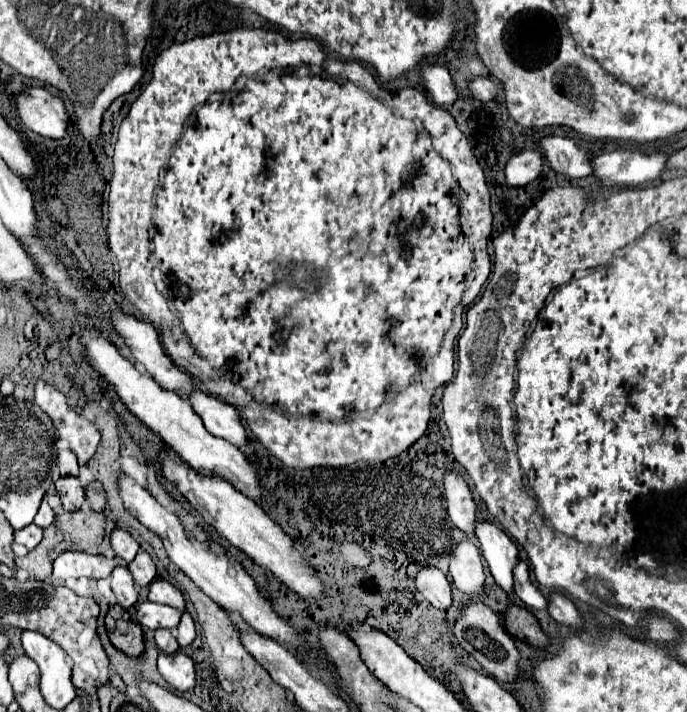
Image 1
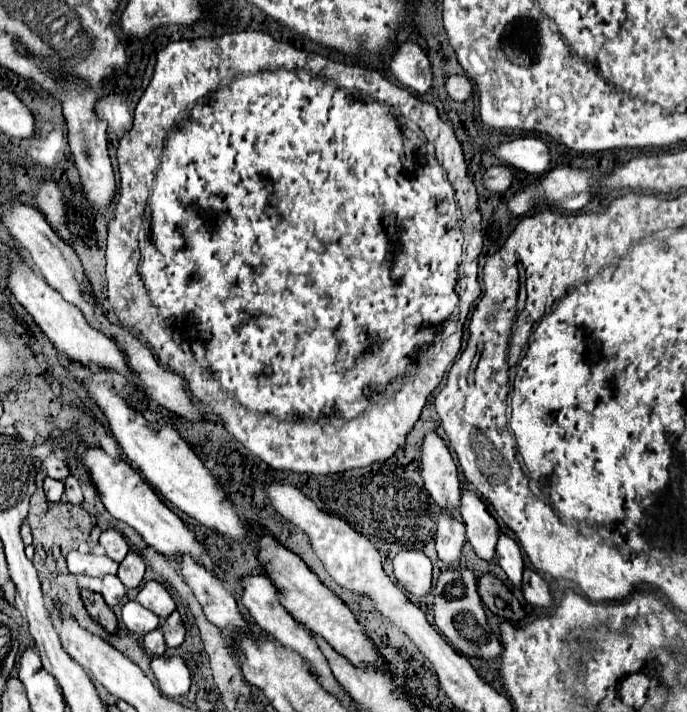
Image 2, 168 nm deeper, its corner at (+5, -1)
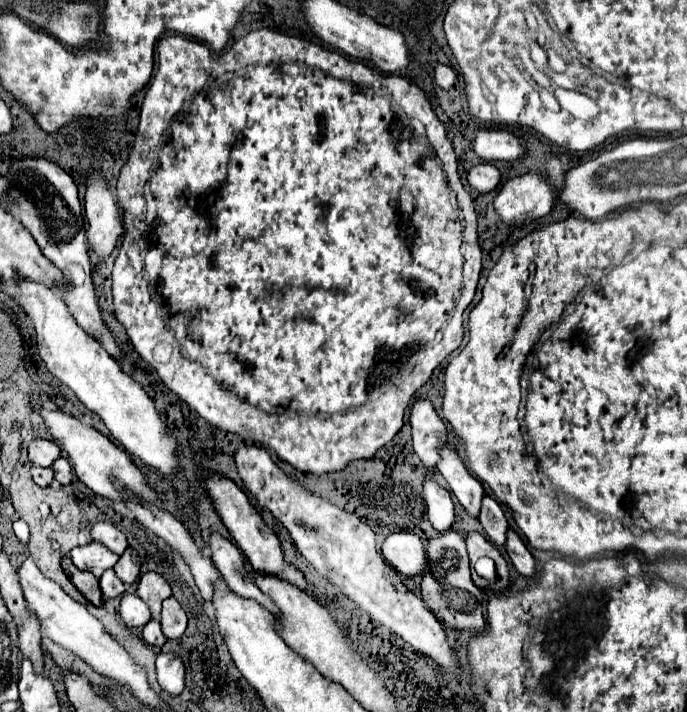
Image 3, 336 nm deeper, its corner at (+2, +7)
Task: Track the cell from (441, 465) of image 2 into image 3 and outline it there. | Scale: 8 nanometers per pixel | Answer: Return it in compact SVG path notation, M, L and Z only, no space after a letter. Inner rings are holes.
M417 400L413 404L411 426L415 454L427 470L435 470L441 460L439 448L447 444L447 428L429 400Z

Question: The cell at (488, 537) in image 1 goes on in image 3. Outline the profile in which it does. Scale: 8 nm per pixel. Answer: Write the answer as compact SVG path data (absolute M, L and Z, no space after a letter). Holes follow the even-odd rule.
M445 444L441 448L439 472L443 474L451 492L457 496L459 504L467 510L467 514L477 518L479 512L481 512L481 500L483 500L483 494L485 494L483 486L475 476L469 474L469 470L463 466L457 452L449 444Z

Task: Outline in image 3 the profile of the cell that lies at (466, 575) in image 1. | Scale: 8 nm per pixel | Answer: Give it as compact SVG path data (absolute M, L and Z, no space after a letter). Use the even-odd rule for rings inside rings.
M425 480L423 484L423 498L427 506L427 518L433 524L433 528L439 534L445 534L451 530L451 524L455 520L455 506L451 502L449 490L439 486L433 480Z

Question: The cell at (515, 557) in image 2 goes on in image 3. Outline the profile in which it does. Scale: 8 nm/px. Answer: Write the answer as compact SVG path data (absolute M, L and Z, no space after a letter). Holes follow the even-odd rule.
M491 496L483 498L483 508L481 508L481 514L479 514L479 522L481 522L481 526L485 528L487 536L493 540L495 546L505 546L509 524L505 520L505 514L503 514L501 506Z

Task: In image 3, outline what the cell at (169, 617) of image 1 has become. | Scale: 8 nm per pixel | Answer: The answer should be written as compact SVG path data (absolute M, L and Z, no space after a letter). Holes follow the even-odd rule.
M125 594L121 598L119 614L129 628L143 628L151 620L151 610L147 610L147 604L137 594Z

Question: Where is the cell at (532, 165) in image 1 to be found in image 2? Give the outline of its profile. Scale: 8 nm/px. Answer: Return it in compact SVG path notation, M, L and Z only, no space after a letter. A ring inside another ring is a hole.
M492 166L482 176L482 182L488 192L504 194L508 190L508 186L512 184L512 170L506 166Z

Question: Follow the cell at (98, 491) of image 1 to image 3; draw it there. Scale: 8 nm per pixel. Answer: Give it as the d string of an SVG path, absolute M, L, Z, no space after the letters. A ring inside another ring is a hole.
M59 458L53 464L53 472L55 472L55 480L59 480L63 486L69 486L73 482L73 470L67 458Z

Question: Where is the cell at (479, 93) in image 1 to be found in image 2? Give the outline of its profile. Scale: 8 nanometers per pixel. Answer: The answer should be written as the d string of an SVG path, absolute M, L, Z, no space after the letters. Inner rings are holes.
M448 76L446 78L446 92L452 100L464 102L472 96L472 82L466 76Z

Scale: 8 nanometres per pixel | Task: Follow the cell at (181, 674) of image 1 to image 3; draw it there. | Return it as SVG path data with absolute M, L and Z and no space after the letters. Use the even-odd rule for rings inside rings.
M167 652L157 656L157 680L169 694L181 694L185 688L185 664L181 656Z

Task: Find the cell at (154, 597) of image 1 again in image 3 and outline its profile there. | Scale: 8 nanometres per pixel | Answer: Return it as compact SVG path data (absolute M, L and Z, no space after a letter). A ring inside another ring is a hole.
M147 572L139 578L137 596L145 600L145 604L151 608L153 618L157 618L161 612L161 602L171 596L171 586L157 572Z

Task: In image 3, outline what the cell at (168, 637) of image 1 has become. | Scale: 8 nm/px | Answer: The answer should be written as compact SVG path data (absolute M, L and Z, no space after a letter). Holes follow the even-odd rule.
M153 618L143 630L141 630L141 636L143 640L149 644L149 646L163 646L167 642L165 634L161 632L161 622L157 618Z

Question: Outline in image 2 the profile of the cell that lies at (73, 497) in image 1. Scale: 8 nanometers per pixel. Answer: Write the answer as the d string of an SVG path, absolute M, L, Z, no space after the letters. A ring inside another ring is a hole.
M44 478L44 492L50 502L58 502L64 494L64 484L58 480L52 480L52 478Z

